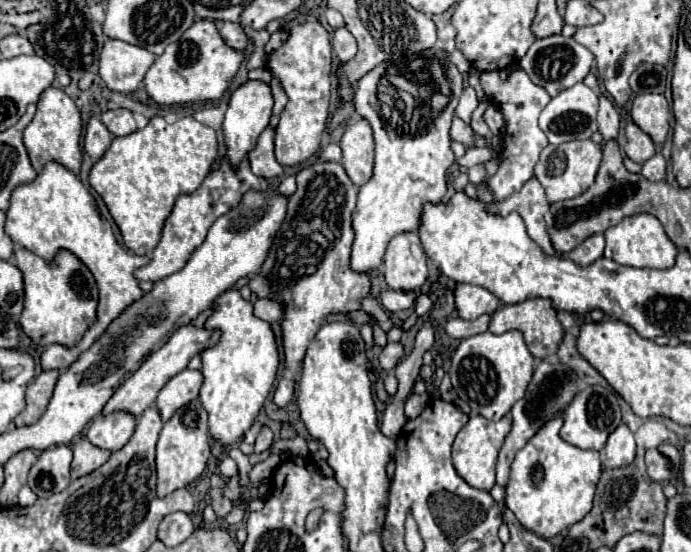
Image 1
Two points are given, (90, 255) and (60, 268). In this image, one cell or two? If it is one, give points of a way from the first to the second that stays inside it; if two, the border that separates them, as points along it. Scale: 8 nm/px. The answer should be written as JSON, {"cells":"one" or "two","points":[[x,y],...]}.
{"cells":"two","points":[[26,249],[49,263],[54,261],[56,254],[60,250],[72,252],[94,275],[99,295]]}

